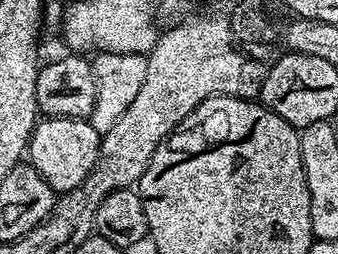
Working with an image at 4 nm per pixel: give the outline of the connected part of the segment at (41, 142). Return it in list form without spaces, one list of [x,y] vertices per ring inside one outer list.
[[[45,117],[34,127],[33,136],[29,138],[27,159],[43,177],[43,181],[47,181],[47,185],[53,192],[70,191],[91,173],[99,157],[101,136],[102,134],[96,132],[89,121]]]

